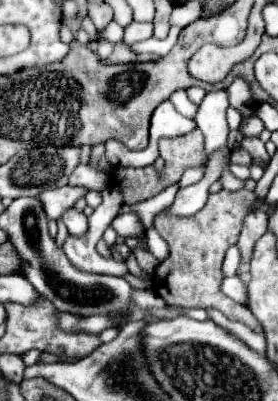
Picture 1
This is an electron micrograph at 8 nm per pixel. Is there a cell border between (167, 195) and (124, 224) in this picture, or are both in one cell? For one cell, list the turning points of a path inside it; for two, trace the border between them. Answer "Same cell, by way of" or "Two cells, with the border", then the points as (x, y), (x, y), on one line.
Two cells, with the border (117, 215), (123, 215), (124, 213), (138, 213), (143, 225), (145, 226), (145, 230)

